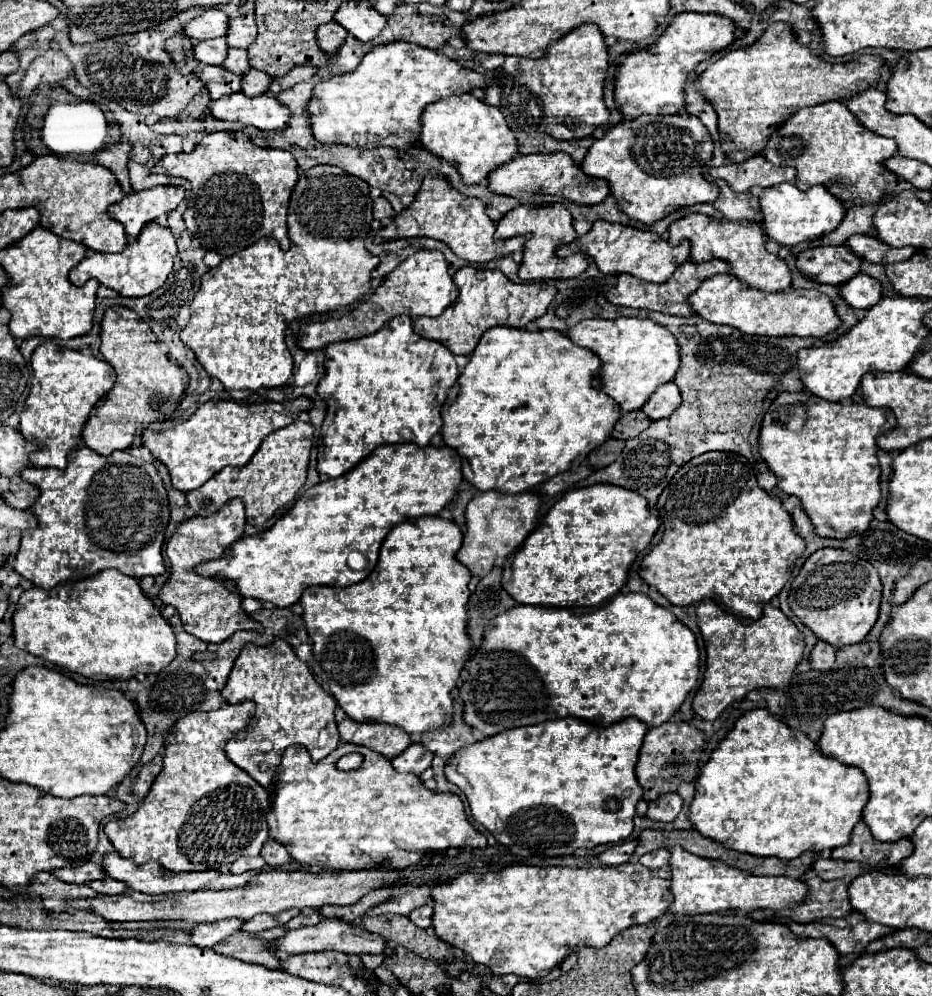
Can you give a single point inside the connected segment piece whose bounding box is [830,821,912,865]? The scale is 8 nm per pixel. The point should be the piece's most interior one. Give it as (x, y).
(863, 848)

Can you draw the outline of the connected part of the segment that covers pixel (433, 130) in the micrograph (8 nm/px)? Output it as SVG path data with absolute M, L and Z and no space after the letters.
M472 93L430 103L422 113L420 143L430 153L450 161L468 185L484 183L492 169L512 161L518 155L518 141L502 117L502 111L494 105L486 105Z

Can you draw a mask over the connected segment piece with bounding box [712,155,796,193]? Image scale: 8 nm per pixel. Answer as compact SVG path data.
M754 155L752 159L746 159L738 165L724 165L718 169L712 169L714 177L720 177L728 181L728 185L736 193L744 193L750 187L770 187L784 181L794 181L796 171L790 167L774 167L766 161L762 155Z

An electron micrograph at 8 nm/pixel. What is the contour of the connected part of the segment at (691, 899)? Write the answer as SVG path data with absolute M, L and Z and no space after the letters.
M672 847L670 849L670 869L672 869L672 885L670 891L674 895L674 903L670 905L670 913L674 916L698 915L718 913L726 909L740 909L742 913L752 913L756 909L794 909L794 905L802 903L802 897L806 897L806 883L800 879L790 877L754 877L750 873L742 873L742 869L734 869L730 865L722 865L722 861L716 859L704 859L692 853L686 853L686 849Z

